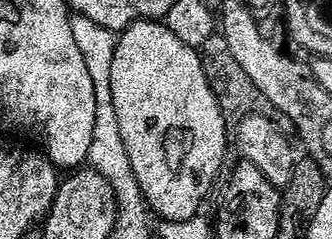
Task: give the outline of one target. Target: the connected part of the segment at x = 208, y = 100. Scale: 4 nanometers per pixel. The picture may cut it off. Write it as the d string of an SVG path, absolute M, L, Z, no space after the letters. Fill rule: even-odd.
M159 20L135 21L119 34L110 67L110 87L114 111L118 115L118 131L122 131L132 174L138 179L147 208L164 221L197 216L224 161L224 144L230 141L230 129L224 126L226 115L220 110L218 99L206 79L199 52L182 43L182 39Z

